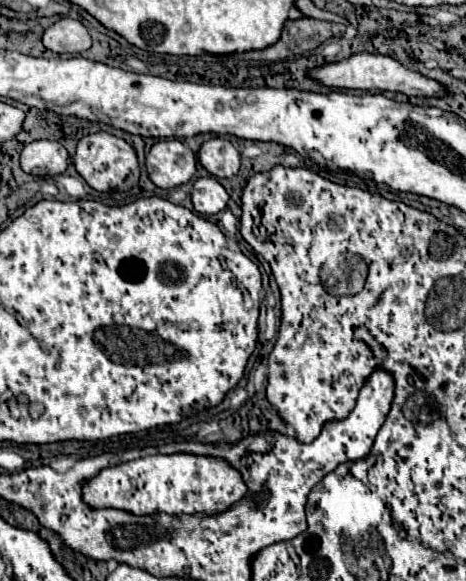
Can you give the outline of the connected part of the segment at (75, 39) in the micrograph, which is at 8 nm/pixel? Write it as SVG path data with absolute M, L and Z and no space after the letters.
M60 18L54 22L42 38L44 46L56 54L80 54L92 46L92 38L86 26L72 18Z

